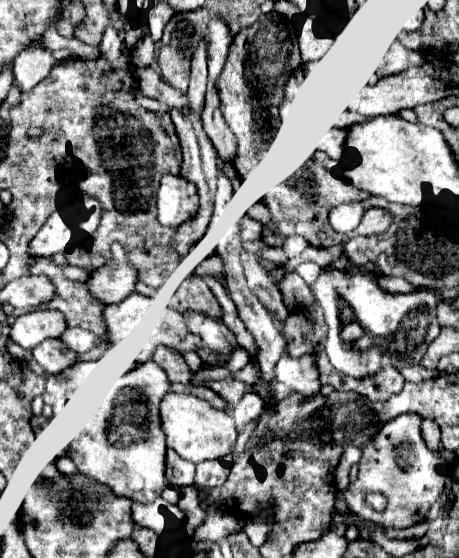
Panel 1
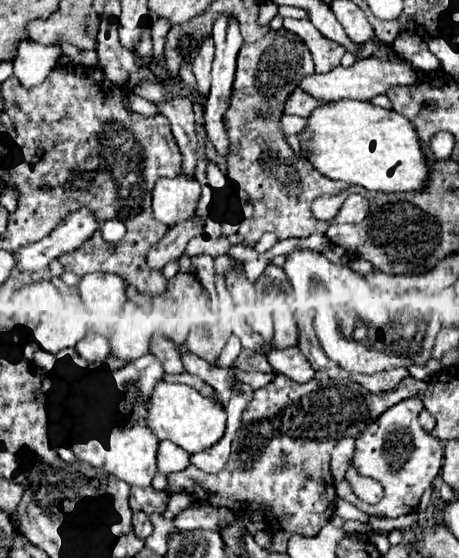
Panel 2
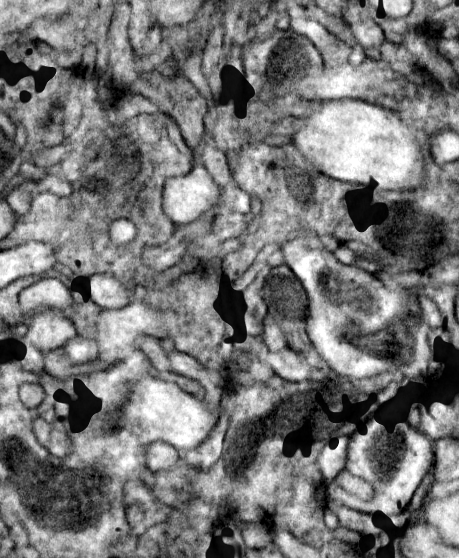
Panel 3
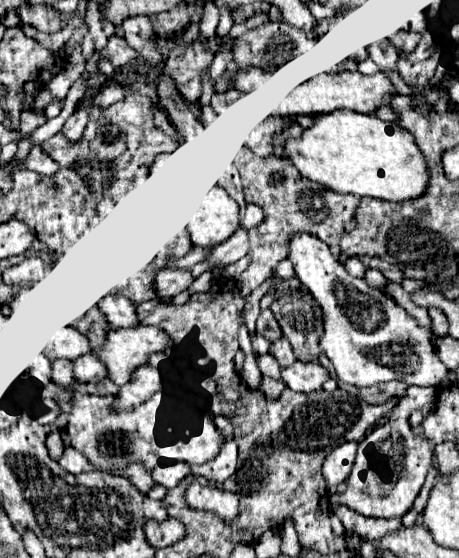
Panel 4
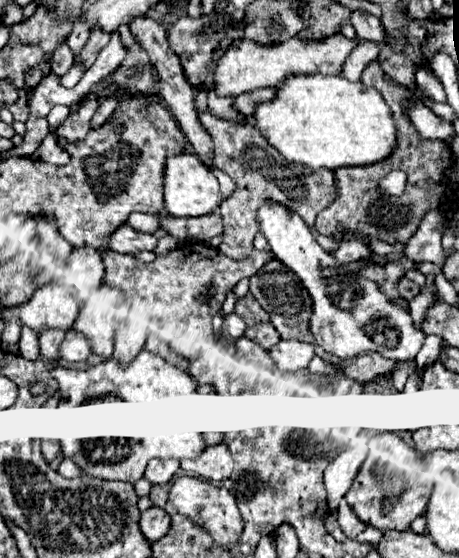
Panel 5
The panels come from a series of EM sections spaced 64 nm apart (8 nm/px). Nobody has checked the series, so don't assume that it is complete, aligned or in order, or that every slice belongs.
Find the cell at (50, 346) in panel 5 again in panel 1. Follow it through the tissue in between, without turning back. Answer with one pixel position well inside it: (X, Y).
(53, 356)

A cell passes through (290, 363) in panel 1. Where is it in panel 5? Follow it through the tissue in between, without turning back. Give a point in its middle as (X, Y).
(291, 356)

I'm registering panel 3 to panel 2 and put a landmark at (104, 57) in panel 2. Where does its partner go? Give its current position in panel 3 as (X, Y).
(112, 58)

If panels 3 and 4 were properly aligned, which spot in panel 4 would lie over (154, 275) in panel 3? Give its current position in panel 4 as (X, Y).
(172, 297)

